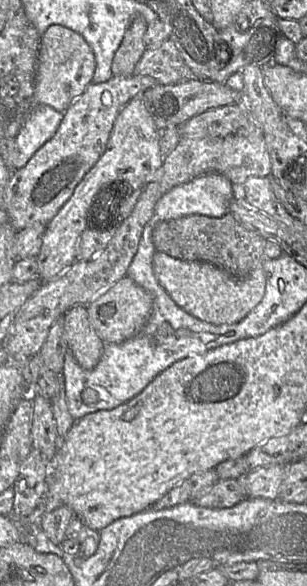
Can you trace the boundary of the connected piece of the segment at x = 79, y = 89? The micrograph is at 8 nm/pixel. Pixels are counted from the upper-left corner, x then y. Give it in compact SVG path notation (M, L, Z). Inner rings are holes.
M58 24L49 26L41 37L33 104L48 105L64 113L92 82L95 67L94 52L79 33Z

